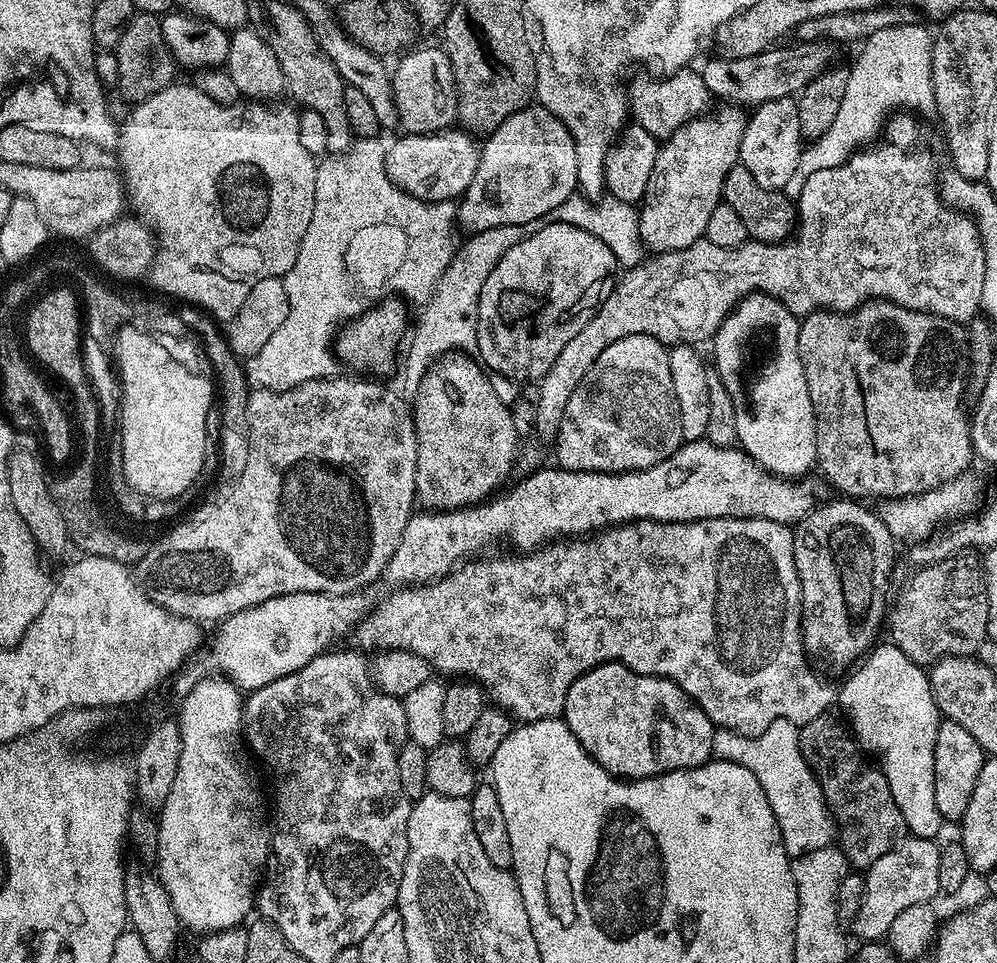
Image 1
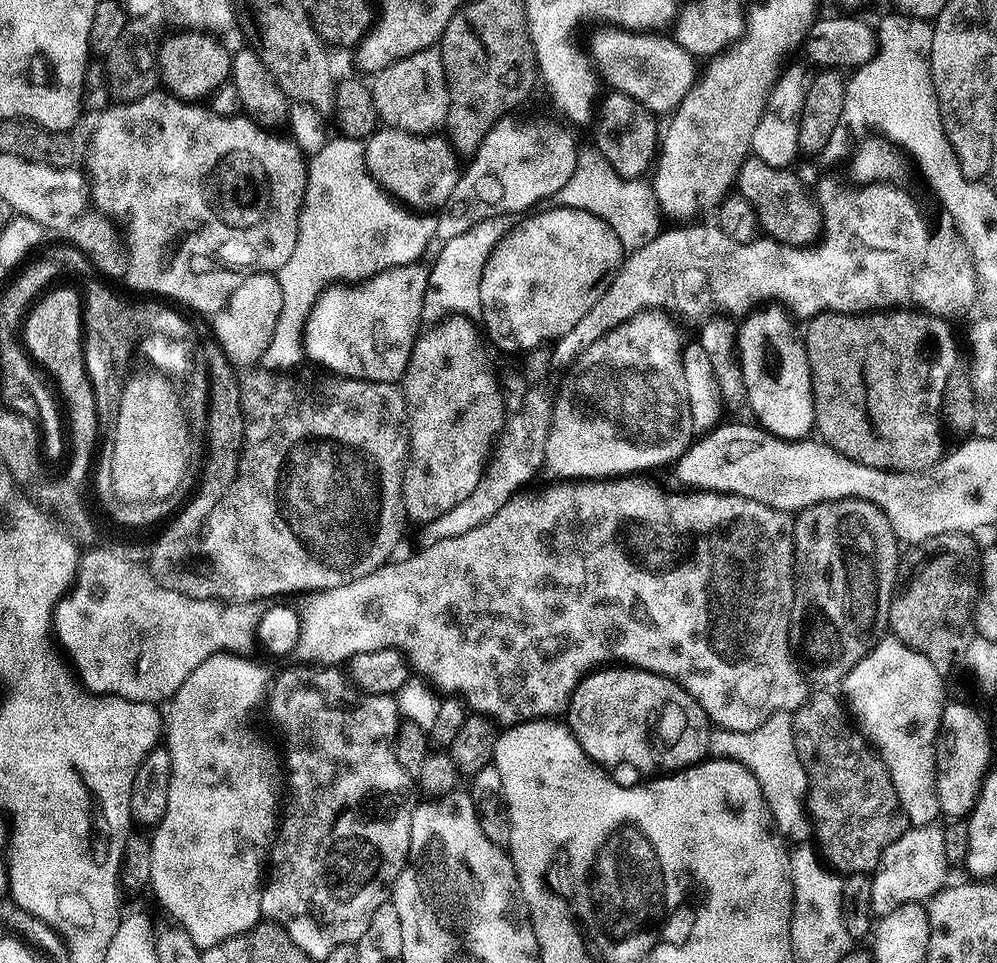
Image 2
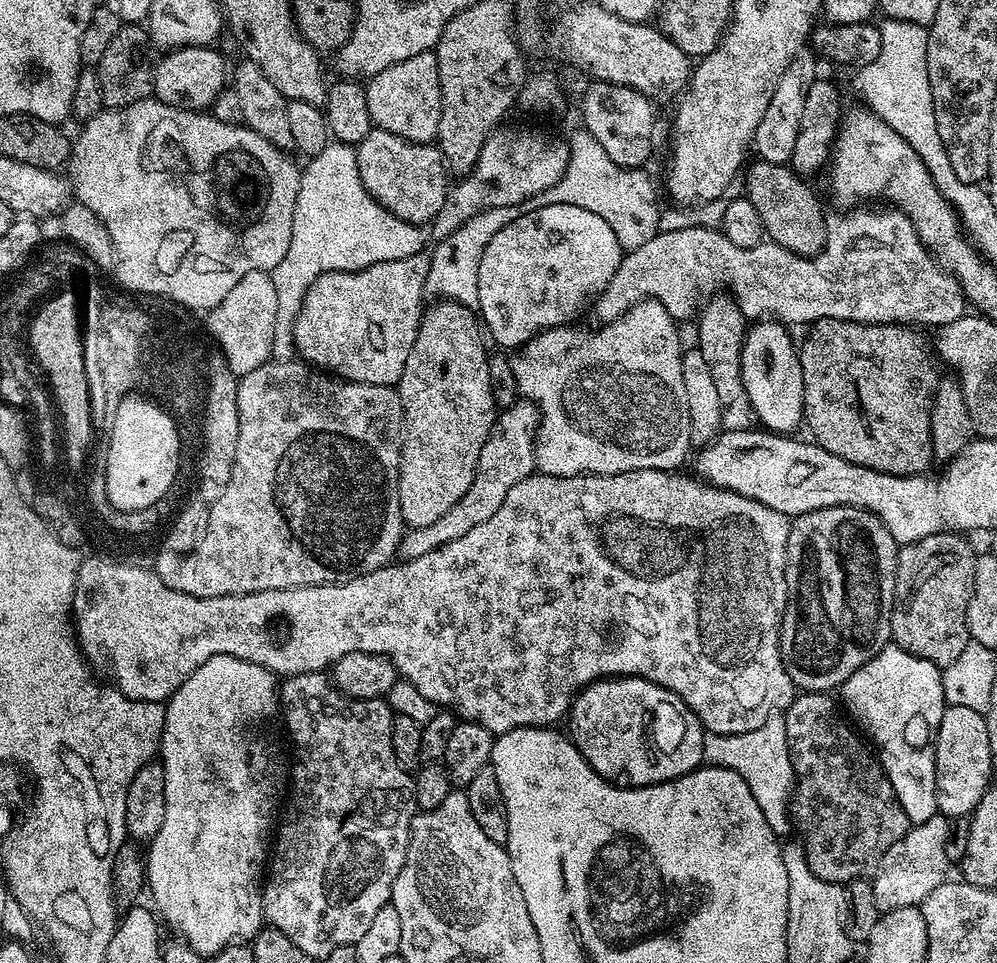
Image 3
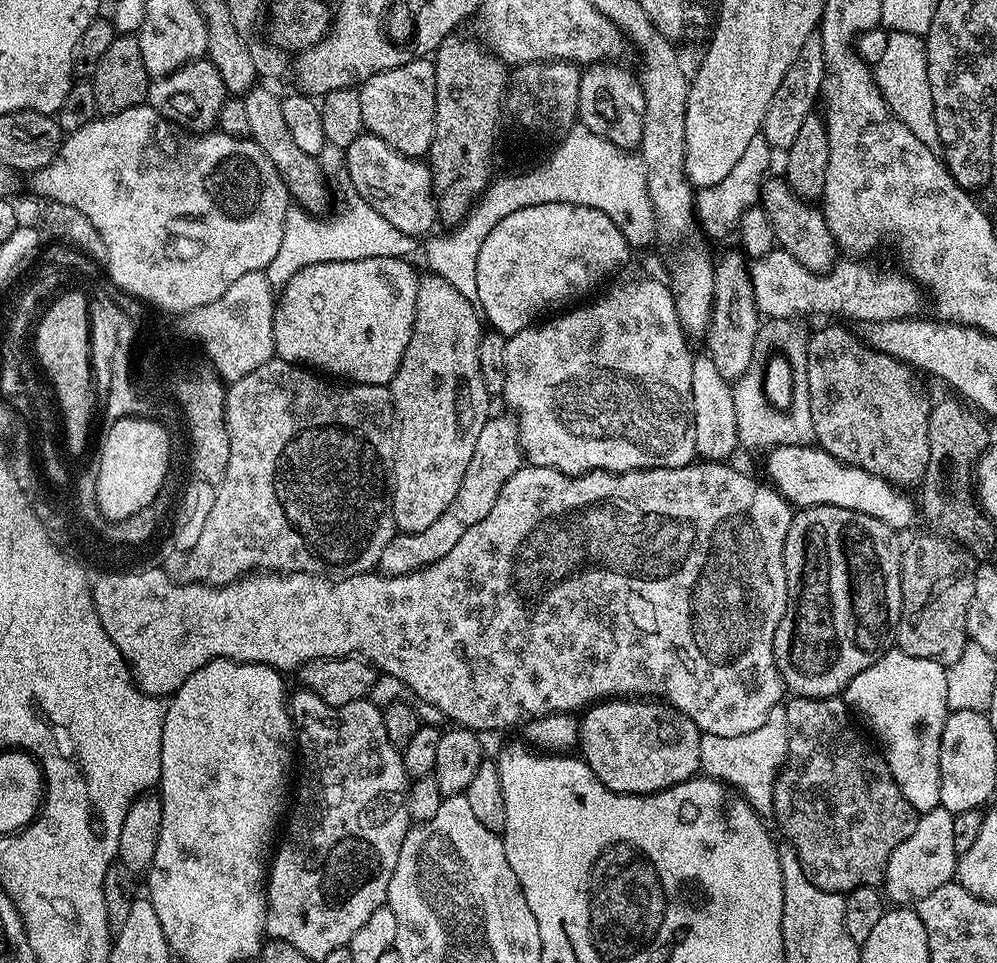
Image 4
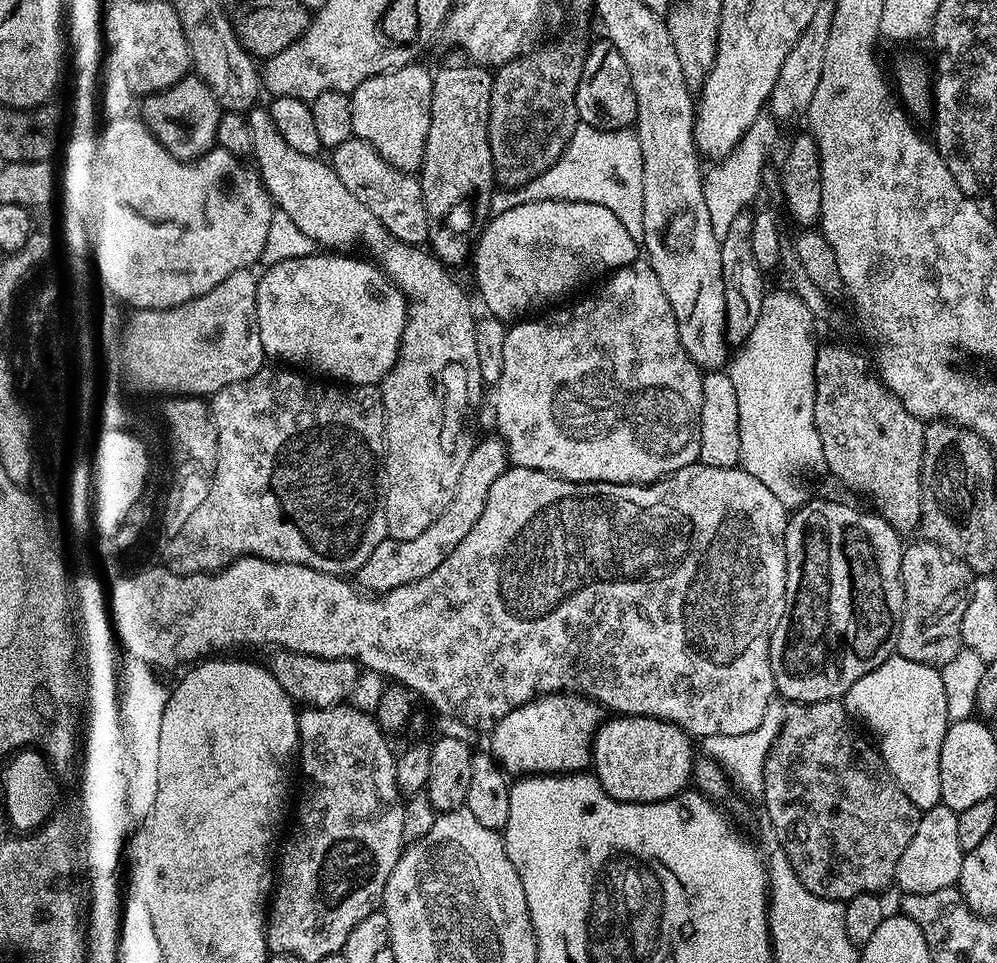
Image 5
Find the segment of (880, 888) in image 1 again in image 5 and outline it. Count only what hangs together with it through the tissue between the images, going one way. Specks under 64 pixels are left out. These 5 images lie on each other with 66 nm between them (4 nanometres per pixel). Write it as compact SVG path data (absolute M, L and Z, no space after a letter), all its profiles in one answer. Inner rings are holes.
M939 803L921 815L914 838L910 838L906 850L902 850L902 858L898 858L894 884L901 888L901 893L930 894L930 890L951 888L959 881L965 852L958 846L956 813Z

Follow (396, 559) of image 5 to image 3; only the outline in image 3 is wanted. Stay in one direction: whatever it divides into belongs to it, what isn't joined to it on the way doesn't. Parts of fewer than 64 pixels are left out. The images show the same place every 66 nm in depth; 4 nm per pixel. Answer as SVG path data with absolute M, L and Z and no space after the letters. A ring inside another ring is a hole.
M508 414L501 415L492 423L492 429L484 443L484 450L478 454L476 477L474 482L470 482L470 490L466 490L466 494L462 494L462 498L458 502L454 502L454 506L450 506L450 510L446 510L446 514L442 514L442 518L438 518L438 522L430 522L430 526L422 526L421 528L408 528L401 536L398 549L398 556L401 561L422 558L422 554L430 554L435 548L441 548L450 542L454 542L454 538L462 538L462 534L466 534L466 530L474 530L474 526L486 522L486 518L491 518L496 513L498 506L502 506L506 494L510 494L511 488L519 480L533 475L536 463L535 435L537 425L535 423L523 424L520 420L512 421L506 415Z

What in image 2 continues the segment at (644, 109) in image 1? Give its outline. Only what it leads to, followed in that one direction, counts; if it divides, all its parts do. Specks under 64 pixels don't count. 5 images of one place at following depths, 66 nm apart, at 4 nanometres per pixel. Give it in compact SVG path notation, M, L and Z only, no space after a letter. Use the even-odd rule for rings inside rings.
M609 27L590 47L591 55L594 57L595 67L598 69L603 83L611 86L615 91L626 94L638 101L647 112L653 114L671 114L676 107L686 98L686 94L692 90L692 85L698 80L697 61L675 39L666 40L662 34L651 32L630 32L623 28Z

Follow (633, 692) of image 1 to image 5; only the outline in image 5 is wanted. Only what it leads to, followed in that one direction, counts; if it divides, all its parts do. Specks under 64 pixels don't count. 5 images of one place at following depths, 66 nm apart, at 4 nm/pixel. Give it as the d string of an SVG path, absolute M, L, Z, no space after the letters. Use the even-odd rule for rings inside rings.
M616 714L611 718L601 723L592 740L591 767L606 796L631 804L649 804L689 787L694 776L693 737L676 724L653 716Z

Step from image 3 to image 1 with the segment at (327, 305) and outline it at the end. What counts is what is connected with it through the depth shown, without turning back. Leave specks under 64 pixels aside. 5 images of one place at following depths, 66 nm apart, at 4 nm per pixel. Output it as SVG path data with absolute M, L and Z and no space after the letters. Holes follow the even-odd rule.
M384 298L375 306L368 309L361 316L357 316L354 320L349 320L347 324L343 325L342 331L339 333L334 344L334 350L341 361L344 360L352 368L357 368L357 373L371 374L376 378L384 378L384 375L391 370L392 367L397 367L398 356L396 360L396 347L403 345L406 340L406 333L410 328L410 320L408 324L408 312L405 301L400 298Z

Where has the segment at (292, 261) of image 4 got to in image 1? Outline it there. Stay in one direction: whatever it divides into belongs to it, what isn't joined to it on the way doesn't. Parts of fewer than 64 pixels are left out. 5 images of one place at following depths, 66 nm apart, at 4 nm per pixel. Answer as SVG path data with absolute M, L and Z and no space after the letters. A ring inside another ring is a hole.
M380 136L353 139L346 151L325 155L317 163L314 214L310 214L310 226L306 226L306 238L302 238L294 266L282 277L288 295L286 322L274 330L258 354L246 360L248 383L253 389L285 392L302 382L337 375L334 341L343 325L368 311L385 293L399 294L405 301L413 300L416 306L427 304L446 266L450 266L458 247L457 205L451 200L419 200L400 188L384 165L386 144L382 141Z

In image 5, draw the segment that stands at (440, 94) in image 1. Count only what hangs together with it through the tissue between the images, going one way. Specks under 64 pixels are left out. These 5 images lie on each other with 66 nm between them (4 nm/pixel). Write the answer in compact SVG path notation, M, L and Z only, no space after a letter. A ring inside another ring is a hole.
M423 63L407 64L389 72L378 74L374 78L366 78L362 86L350 93L354 110L354 134L360 140L370 142L377 148L388 162L403 172L419 173L424 165L426 140L430 134L430 110L432 109L433 73L423 68Z

